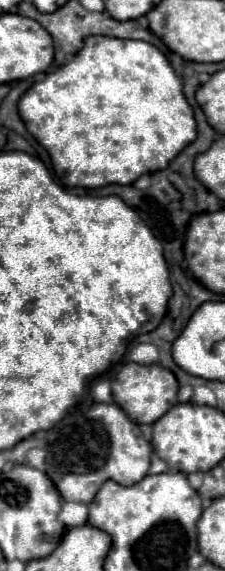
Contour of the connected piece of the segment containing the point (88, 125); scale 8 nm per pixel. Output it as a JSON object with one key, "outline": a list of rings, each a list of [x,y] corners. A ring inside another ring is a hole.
{"outline":[[[89,36],[85,40],[85,46],[75,54],[75,58],[69,64],[59,66],[55,72],[49,72],[41,82],[35,82],[23,94],[23,98],[19,100],[19,116],[23,118],[25,128],[29,130],[29,134],[35,136],[35,140],[49,152],[55,176],[67,188],[75,188],[75,186],[101,188],[101,186],[107,186],[107,184],[133,184],[143,174],[151,174],[151,172],[167,168],[169,162],[187,144],[191,144],[197,138],[197,124],[195,124],[195,118],[193,118],[193,110],[183,96],[181,78],[175,74],[175,70],[171,68],[169,60],[163,56],[163,52],[157,50],[153,44],[143,42],[143,40],[119,40],[119,38],[109,38],[109,36]]]}

